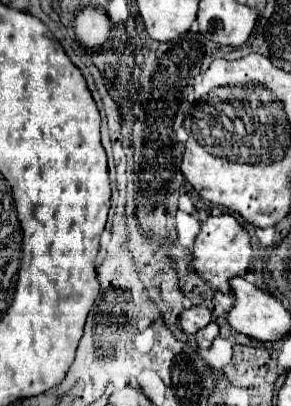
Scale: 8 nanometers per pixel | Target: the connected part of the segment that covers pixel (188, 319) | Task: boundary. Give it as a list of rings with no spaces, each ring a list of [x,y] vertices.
[[[189,307],[179,315],[179,325],[187,335],[197,333],[207,323],[211,323],[211,313],[205,307]]]

